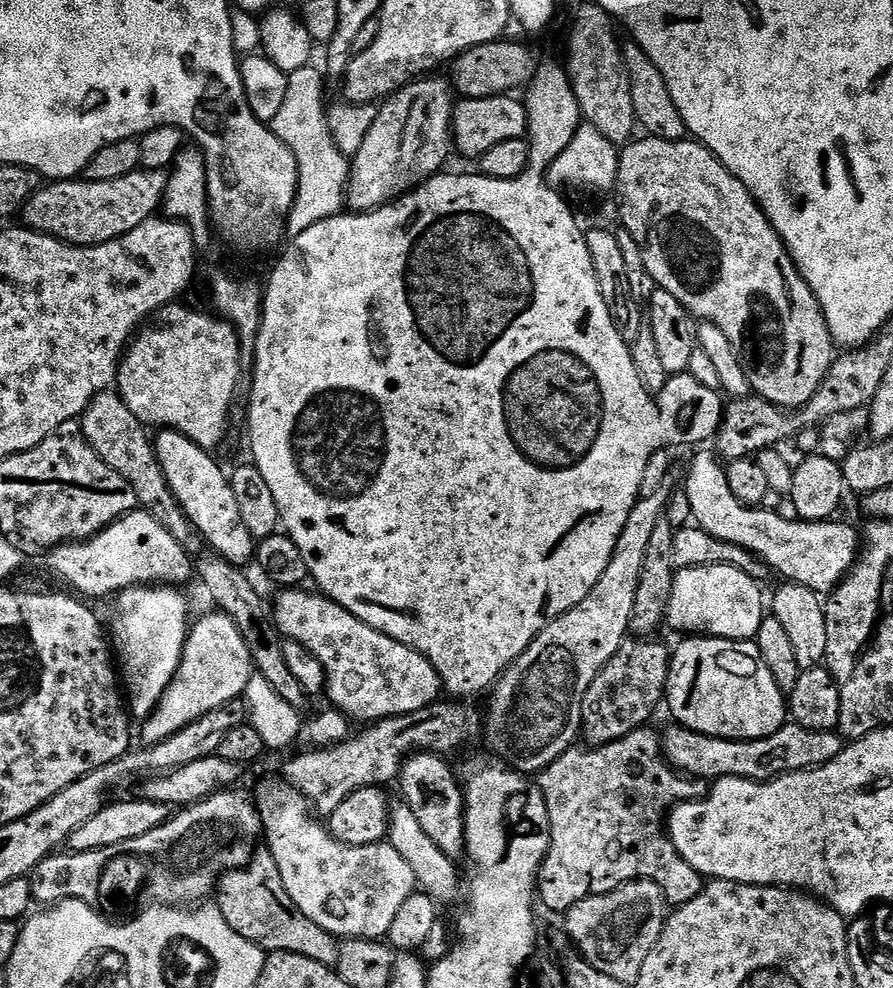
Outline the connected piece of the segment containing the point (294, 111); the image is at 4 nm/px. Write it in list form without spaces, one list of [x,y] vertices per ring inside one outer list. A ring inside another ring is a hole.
[[[307,66],[287,75],[288,85],[282,108],[270,123],[272,133],[288,147],[298,168],[296,201],[286,225],[289,237],[302,234],[302,230],[310,230],[310,226],[326,218],[341,215],[350,187],[350,160],[339,152],[331,137],[326,103],[320,97],[325,81],[321,69],[314,67]]]

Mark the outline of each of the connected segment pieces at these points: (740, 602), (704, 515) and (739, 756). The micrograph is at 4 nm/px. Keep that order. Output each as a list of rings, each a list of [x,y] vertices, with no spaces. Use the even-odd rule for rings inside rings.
[[[702,566],[701,568],[679,569],[674,578],[666,613],[667,627],[680,634],[717,636],[723,640],[752,640],[766,617],[766,596],[760,593],[761,585],[754,577],[748,576],[734,566]]]
[[[706,449],[697,451],[699,453],[693,458],[686,478],[686,498],[695,518],[693,521],[712,537],[751,552],[773,573],[781,572],[785,581],[806,586],[817,594],[831,593],[856,563],[858,532],[848,524],[826,520],[810,524],[799,518],[787,520],[763,507],[742,507],[730,491],[725,467],[714,452]]]
[[[785,723],[764,740],[723,740],[703,736],[688,728],[671,726],[662,732],[664,759],[673,769],[692,778],[715,782],[721,776],[733,776],[743,780],[775,780],[787,772],[802,772],[805,768],[820,768],[830,762],[842,750],[842,740],[835,731],[819,732],[797,728],[795,723]]]

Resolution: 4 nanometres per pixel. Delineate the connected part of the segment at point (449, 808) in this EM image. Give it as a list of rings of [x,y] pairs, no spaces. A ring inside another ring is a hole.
[[[413,752],[400,767],[398,785],[403,803],[410,806],[422,830],[442,850],[453,858],[464,856],[464,789],[456,781],[452,768],[443,755],[435,752]]]

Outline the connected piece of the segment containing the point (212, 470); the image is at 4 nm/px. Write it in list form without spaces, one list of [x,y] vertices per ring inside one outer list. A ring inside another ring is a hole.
[[[164,430],[161,431],[157,436],[160,437],[155,437],[154,440],[154,447],[156,449],[156,460],[160,463],[160,465],[162,466],[162,470],[166,474],[166,482],[170,486],[170,490],[174,494],[174,498],[176,499],[176,501],[178,501],[178,503],[180,503],[180,508],[184,511],[184,513],[188,515],[188,523],[192,525],[193,529],[195,529],[195,531],[199,533],[199,535],[200,532],[202,535],[204,535],[205,542],[208,543],[210,547],[212,547],[209,549],[211,549],[211,551],[215,553],[215,555],[221,556],[221,558],[228,561],[228,563],[233,566],[247,565],[247,560],[251,561],[254,556],[254,539],[252,538],[249,530],[247,530],[246,526],[242,524],[241,515],[238,514],[237,501],[234,498],[234,490],[231,489],[231,482],[229,480],[229,477],[226,475],[226,472],[224,474],[223,470],[220,469],[218,465],[216,465],[216,460],[214,457],[212,457],[215,455],[213,455],[211,451],[199,448],[199,446],[196,445],[194,442],[190,442],[190,438],[186,438],[180,432]]]

